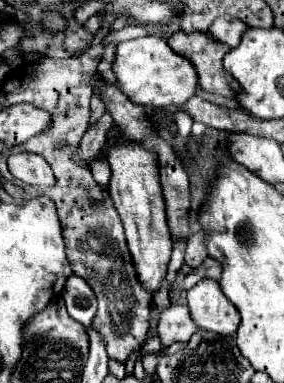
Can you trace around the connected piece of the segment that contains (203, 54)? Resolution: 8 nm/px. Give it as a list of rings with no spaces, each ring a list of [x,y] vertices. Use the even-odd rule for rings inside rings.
[[[175,32],[169,36],[169,46],[189,58],[197,70],[199,86],[225,98],[235,98],[235,80],[223,68],[223,56],[231,50],[225,42],[211,38],[207,32]]]

